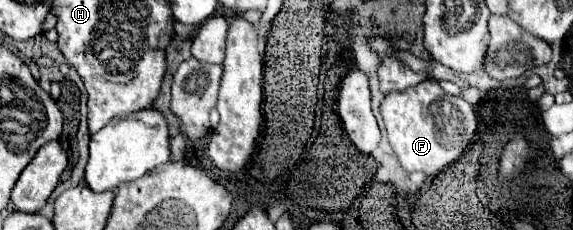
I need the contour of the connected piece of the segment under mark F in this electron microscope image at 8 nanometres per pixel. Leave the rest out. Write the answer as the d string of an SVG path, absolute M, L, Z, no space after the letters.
M425 80L403 92L389 92L381 102L381 116L387 128L389 144L417 188L461 156L469 142L475 140L479 124L475 108L461 96L445 94L435 80Z

